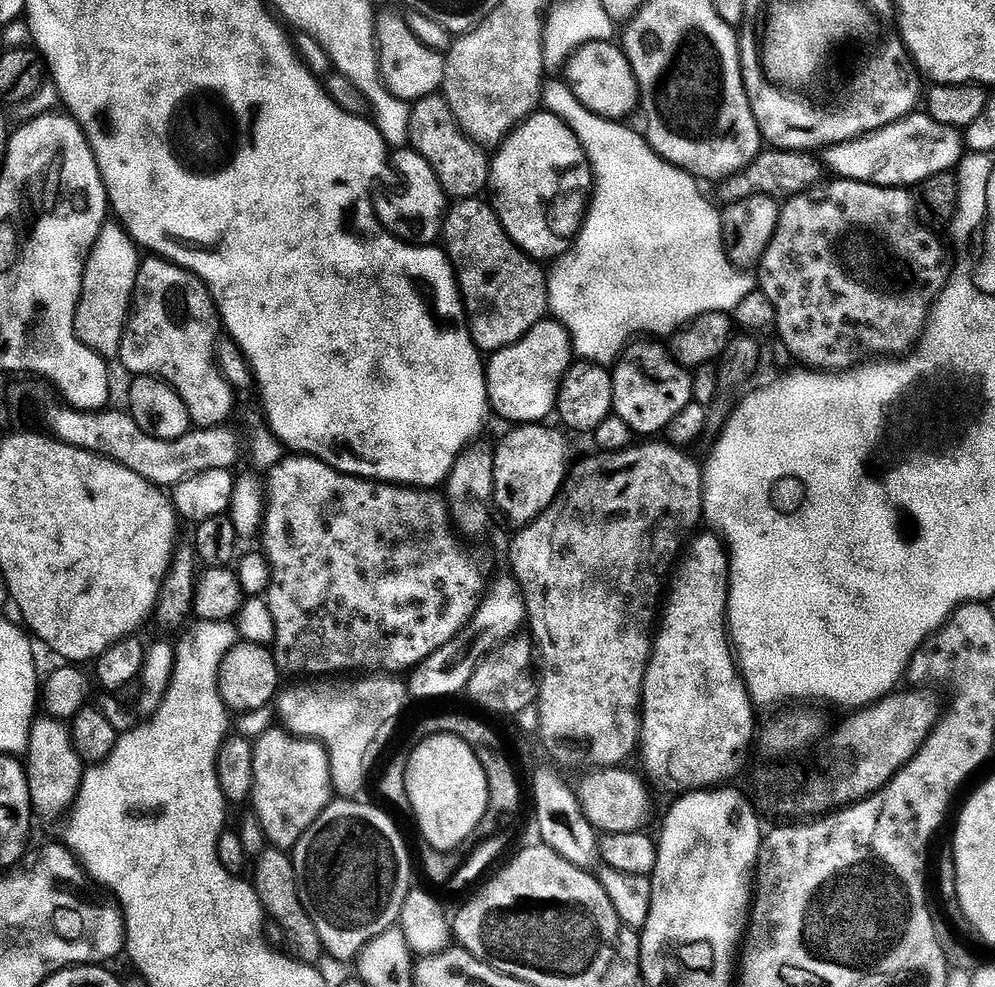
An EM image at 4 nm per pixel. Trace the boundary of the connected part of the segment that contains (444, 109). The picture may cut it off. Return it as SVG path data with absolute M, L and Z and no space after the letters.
M443 95L423 96L415 101L411 105L408 117L410 147L419 156L426 158L426 162L430 162L430 170L434 170L445 194L456 200L470 200L479 197L483 193L480 191L489 187L489 153L484 153L487 151L460 128L454 110L450 110Z

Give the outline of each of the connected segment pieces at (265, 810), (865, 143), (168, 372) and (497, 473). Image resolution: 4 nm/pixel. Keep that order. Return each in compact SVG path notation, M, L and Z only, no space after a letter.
M269 730L254 744L254 786L251 811L260 820L267 843L285 850L295 849L302 834L334 799L328 751L315 740L305 740L287 730Z
M912 112L878 131L829 146L823 154L825 167L841 179L883 188L910 188L924 183L934 174L955 169L963 159L964 142L959 129L938 123L927 113Z
M148 258L141 263L138 270L138 278L136 279L136 290L132 294L132 306L128 318L128 326L124 329L124 337L120 343L120 355L118 363L128 372L133 372L133 377L139 378L141 376L154 376L169 384L178 394L178 398L182 398L182 402L186 406L189 416L192 417L193 425L199 426L202 421L209 420L213 426L220 426L220 416L224 416L224 412L234 412L234 402L232 402L232 394L234 388L224 379L220 372L217 358L212 357L212 347L216 344L216 324L218 328L218 309L215 300L212 299L212 293L209 292L208 287L195 276L194 273L189 272L186 268L179 268L176 264L170 263L168 260L161 260L159 258Z
M548 422L521 424L506 433L500 445L495 445L491 499L500 507L501 514L516 526L527 526L537 520L554 503L568 479L569 437L559 427L550 425Z

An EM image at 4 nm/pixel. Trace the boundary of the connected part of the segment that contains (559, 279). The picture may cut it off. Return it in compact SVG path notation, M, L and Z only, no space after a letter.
M563 79L552 80L543 85L542 88L542 104L547 111L552 115L559 118L572 131L572 133L578 138L578 142L583 146L584 153L588 155L588 162L592 166L592 178L594 181L594 191L590 196L590 203L588 211L584 218L584 227L581 228L579 236L576 237L571 248L559 257L551 265L550 271L547 273L548 278L548 307L551 315L561 324L565 331L568 332L568 339L572 342L573 353L580 360L591 360L593 364L603 364L605 366L615 365L619 355L624 351L626 345L639 332L657 332L658 335L667 337L669 334L676 331L678 328L684 327L688 321L695 318L695 316L701 316L707 312L723 312L725 314L735 313L738 302L742 302L742 298L746 298L746 294L757 291L758 280L751 271L737 268L732 263L729 253L726 251L726 225L722 219L721 209L715 208L706 197L700 193L697 177L693 176L691 172L684 171L683 168L675 168L672 172L672 206L670 206L670 214L672 214L672 226L644 226L644 224L652 224L652 220L648 220L648 210L642 212L642 222L634 220L634 214L638 214L640 218L640 206L638 206L638 212L636 212L636 204L634 204L634 178L640 178L640 160L650 160L652 156L648 154L651 147L648 145L647 139L639 131L636 132L632 128L627 128L627 123L619 120L607 120L602 118L598 114L594 114L578 100L571 88Z

